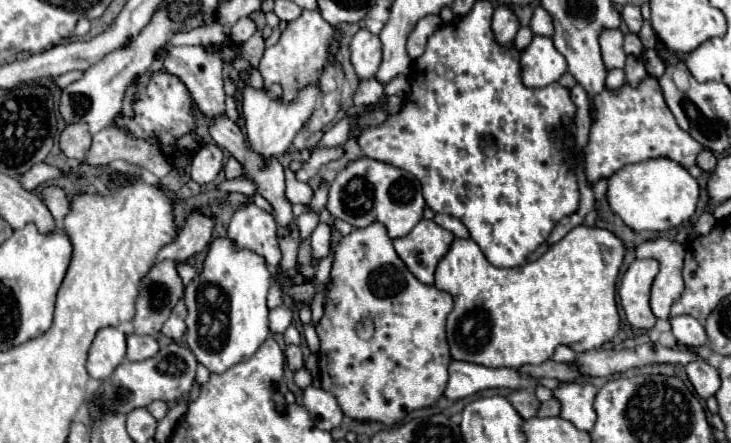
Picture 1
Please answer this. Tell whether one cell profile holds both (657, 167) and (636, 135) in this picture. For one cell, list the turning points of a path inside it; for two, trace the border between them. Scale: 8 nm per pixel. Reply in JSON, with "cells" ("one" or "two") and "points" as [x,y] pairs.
{"cells":"two","points":[[607,179],[614,172],[626,166],[626,164],[635,164],[644,160],[651,160],[652,158],[669,158],[688,169]]}

